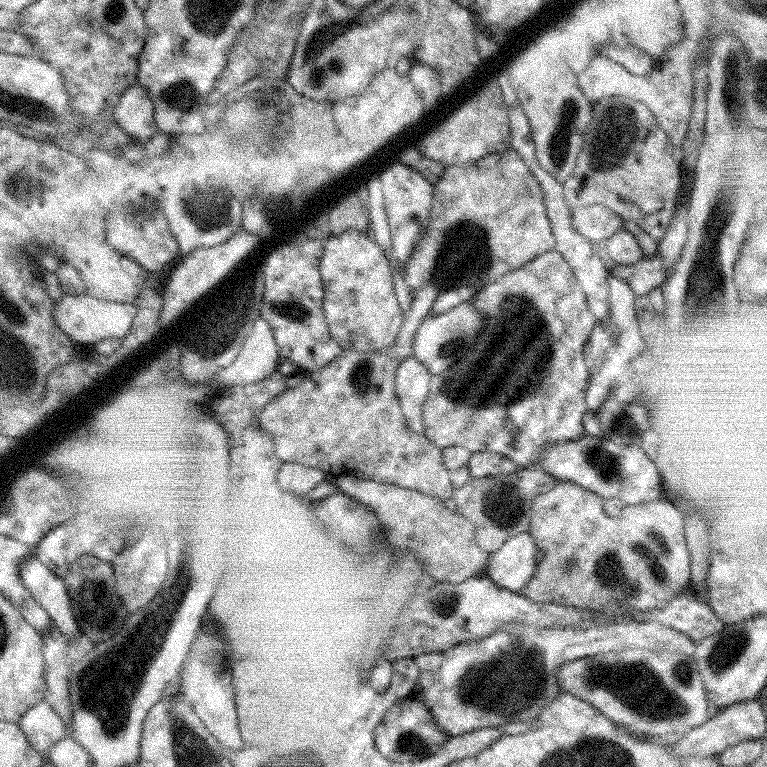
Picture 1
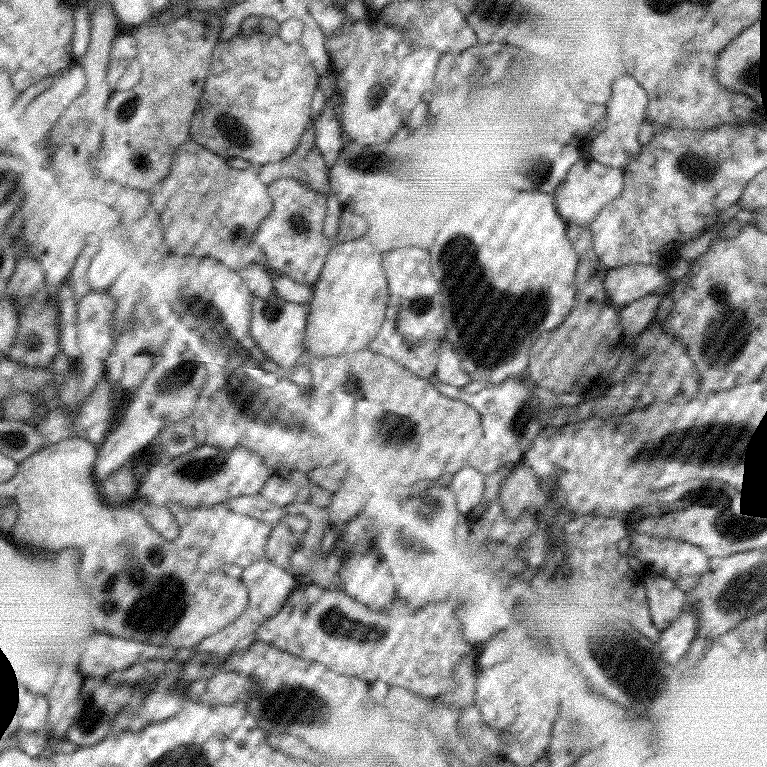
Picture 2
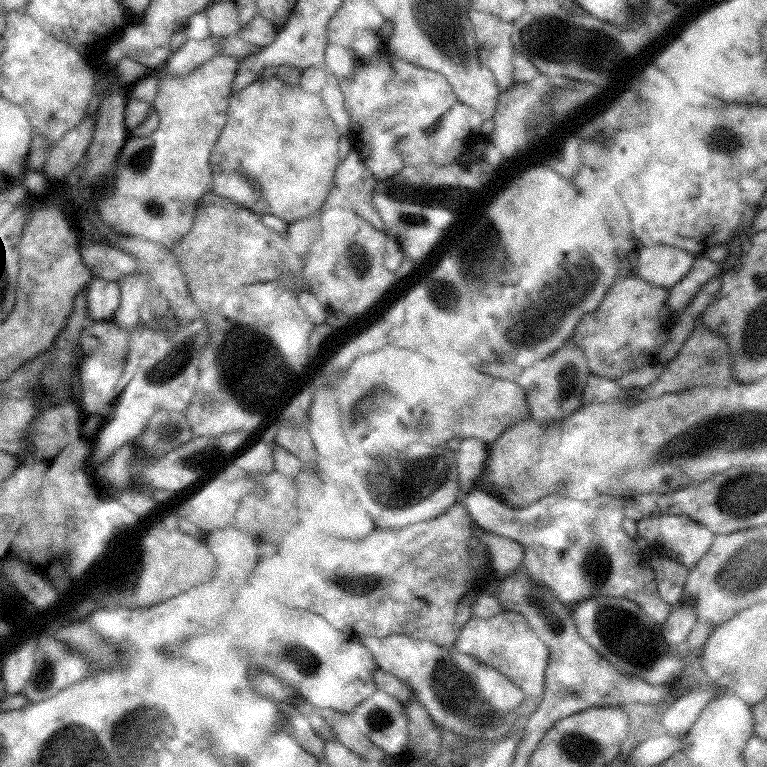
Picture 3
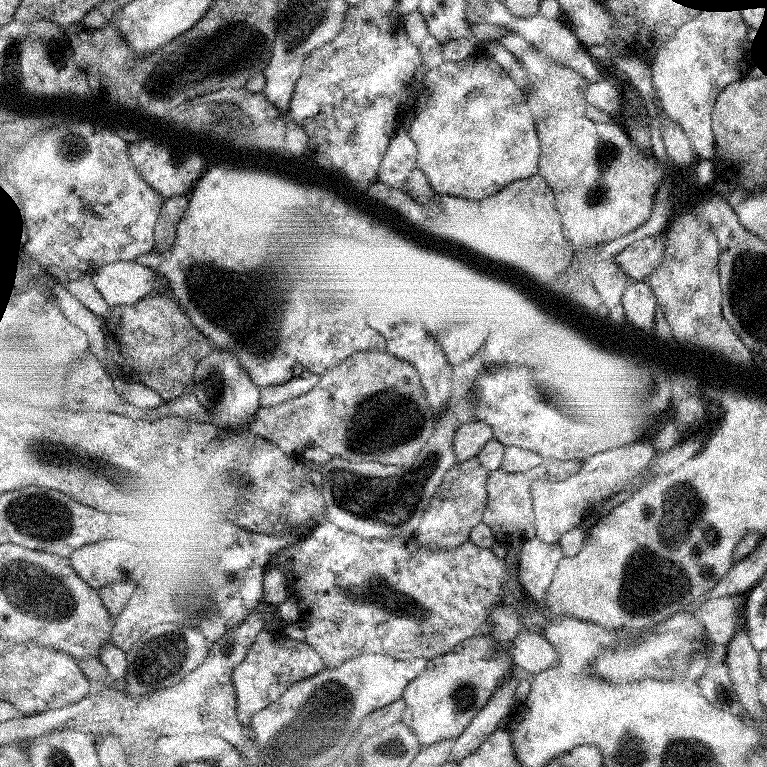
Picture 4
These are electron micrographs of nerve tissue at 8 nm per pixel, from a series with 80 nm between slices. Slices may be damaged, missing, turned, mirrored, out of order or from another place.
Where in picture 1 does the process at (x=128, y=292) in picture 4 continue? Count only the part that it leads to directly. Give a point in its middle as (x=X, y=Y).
(x=82, y=321)

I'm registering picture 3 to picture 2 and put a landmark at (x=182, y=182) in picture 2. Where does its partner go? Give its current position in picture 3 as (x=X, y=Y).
(x=205, y=237)

